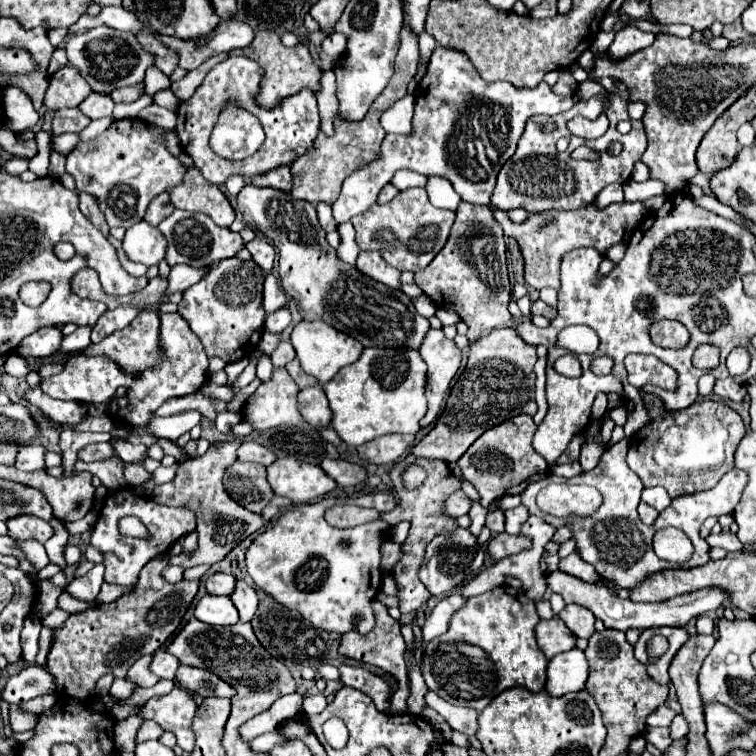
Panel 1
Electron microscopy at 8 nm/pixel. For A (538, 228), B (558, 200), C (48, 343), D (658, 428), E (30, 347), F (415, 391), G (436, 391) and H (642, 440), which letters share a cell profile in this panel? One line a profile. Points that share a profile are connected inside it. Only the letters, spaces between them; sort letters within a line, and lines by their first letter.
A
B
C E
D H
F
G

